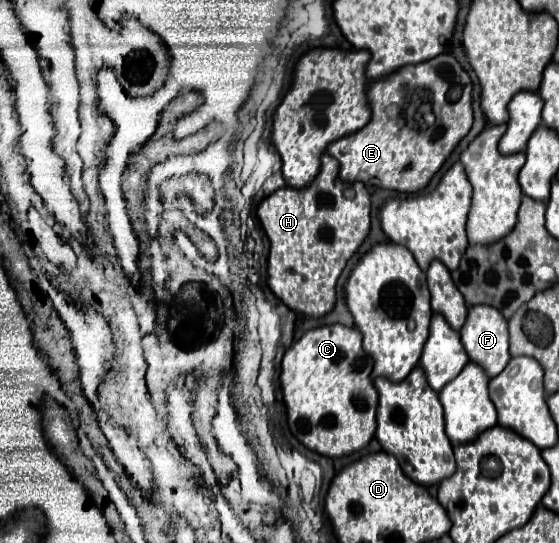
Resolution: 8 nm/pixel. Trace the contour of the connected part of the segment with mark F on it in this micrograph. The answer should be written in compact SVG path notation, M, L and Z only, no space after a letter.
M476 306L468 310L468 320L460 330L468 358L482 366L490 378L498 376L508 360L508 326L496 308Z

